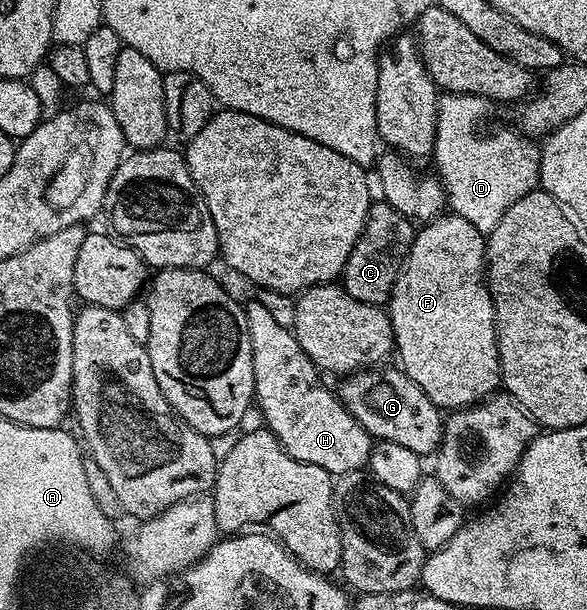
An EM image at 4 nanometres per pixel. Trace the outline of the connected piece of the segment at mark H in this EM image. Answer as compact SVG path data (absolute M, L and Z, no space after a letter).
M258 299L245 305L245 314L253 352L255 405L261 408L269 432L275 434L292 457L303 463L315 463L315 467L323 467L330 475L364 470L369 464L374 438L349 414L334 390L332 393L325 385L309 385L313 360L299 347L292 328L275 323Z

